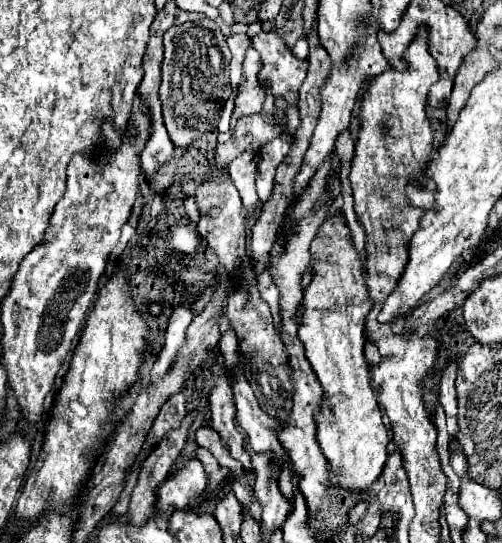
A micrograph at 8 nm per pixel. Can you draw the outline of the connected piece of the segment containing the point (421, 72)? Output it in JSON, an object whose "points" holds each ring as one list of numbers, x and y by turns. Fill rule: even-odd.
{"points":[[424,26,406,48,404,62,404,72,386,68,370,84,358,114,360,132,354,144,350,182,354,212,366,232,366,288,370,294,390,294,408,262,408,240,418,230,422,210,408,204,404,186,412,174,426,168,434,150,432,130,426,118,426,96,438,80,438,70,436,60,428,52,428,30]]}

